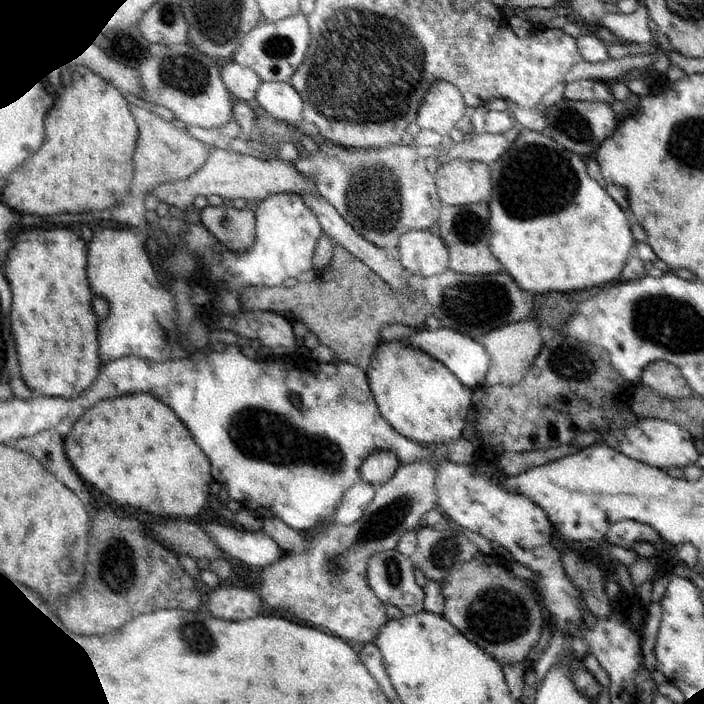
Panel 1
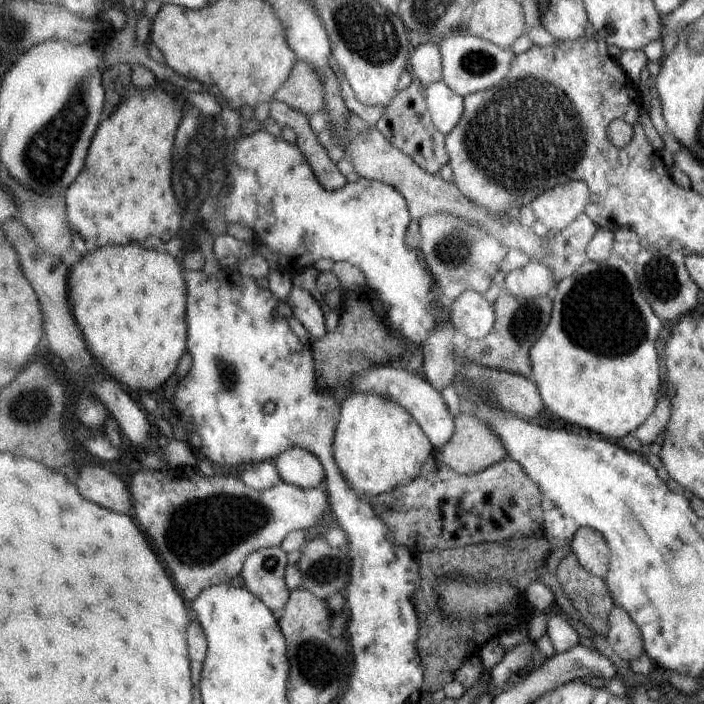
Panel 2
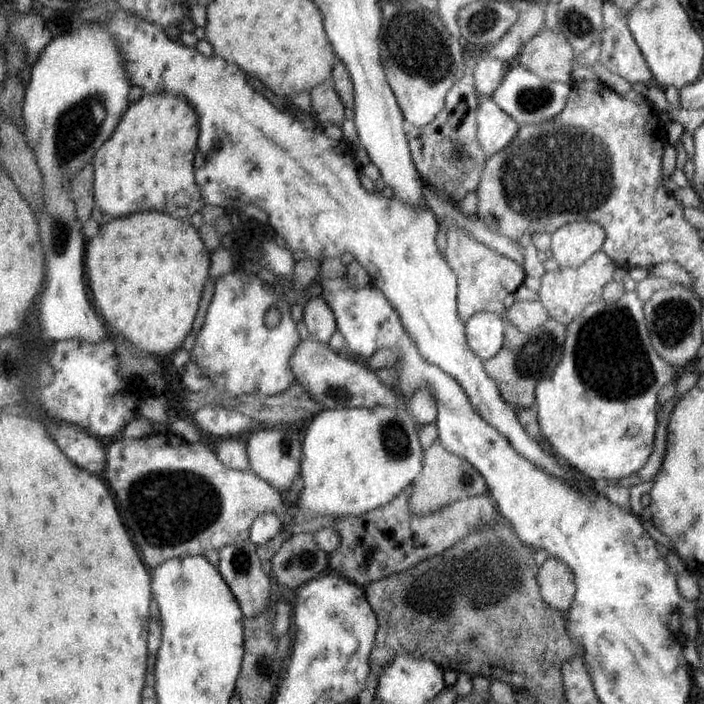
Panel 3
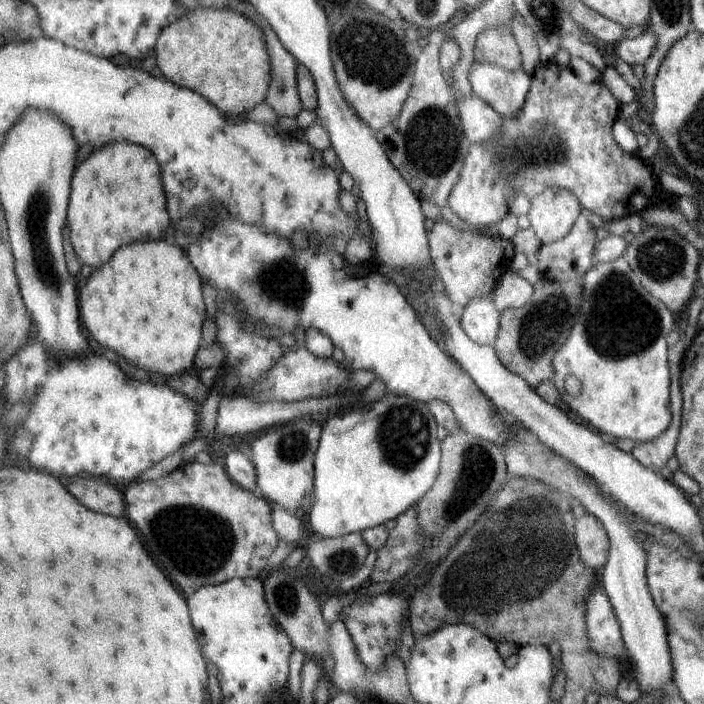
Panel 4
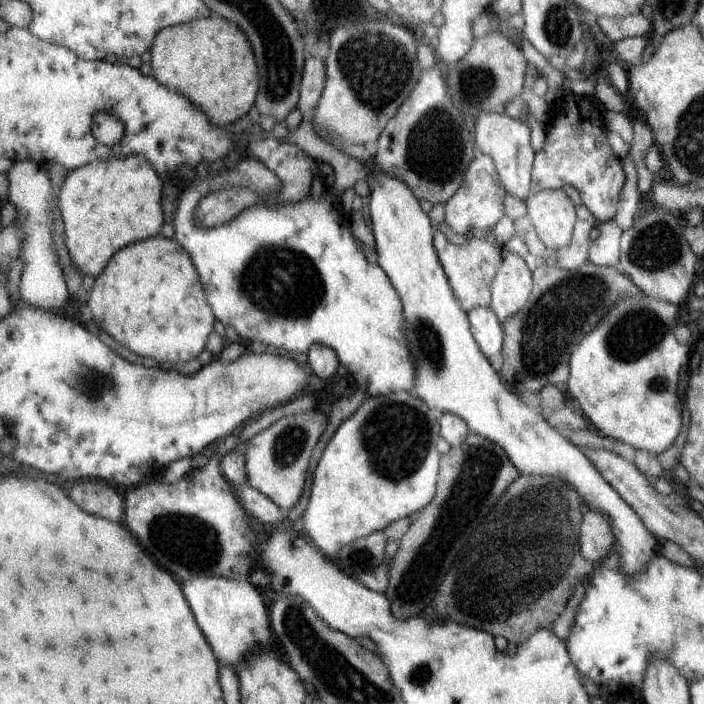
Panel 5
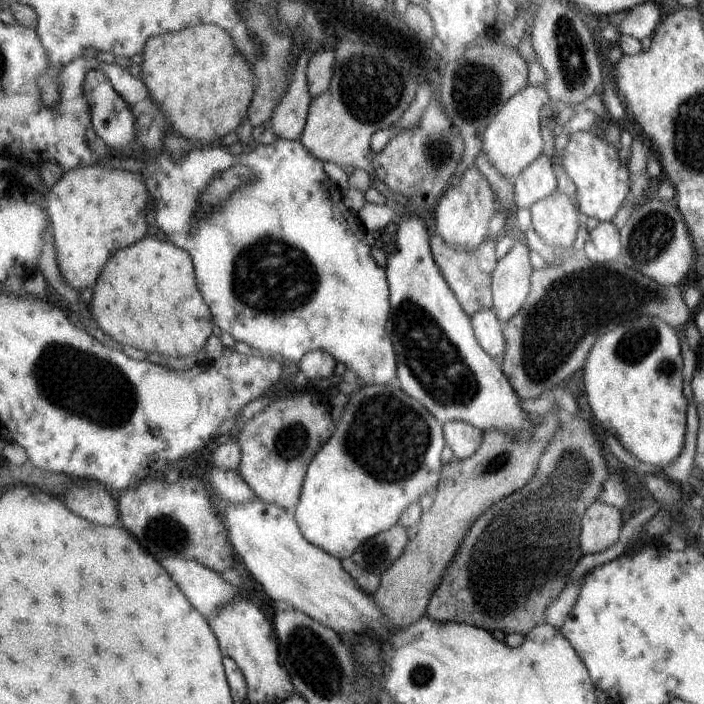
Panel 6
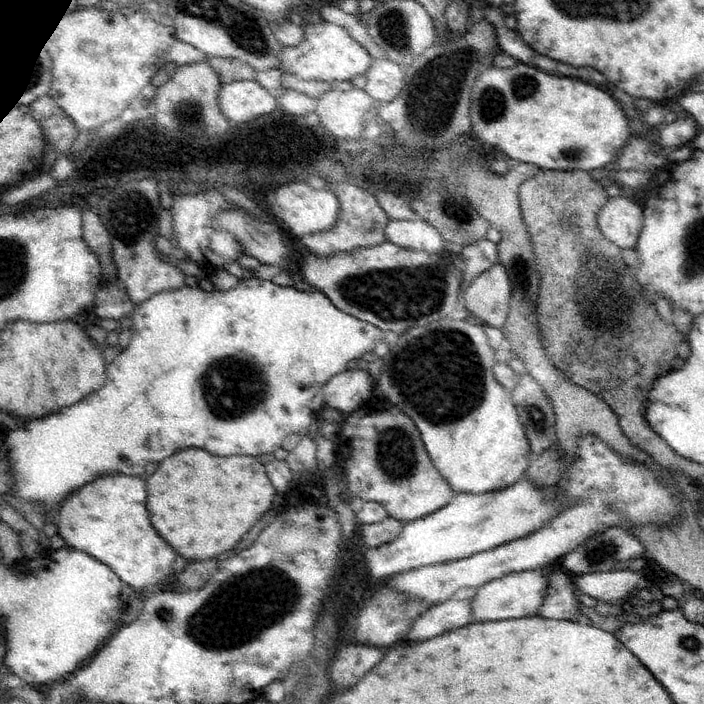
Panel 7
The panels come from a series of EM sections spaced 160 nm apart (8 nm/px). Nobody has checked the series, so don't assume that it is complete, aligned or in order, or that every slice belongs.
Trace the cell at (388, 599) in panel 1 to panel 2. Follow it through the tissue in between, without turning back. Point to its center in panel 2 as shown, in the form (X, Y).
(265, 570)

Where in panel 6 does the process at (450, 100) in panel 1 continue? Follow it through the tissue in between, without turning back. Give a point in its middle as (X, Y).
(556, 218)

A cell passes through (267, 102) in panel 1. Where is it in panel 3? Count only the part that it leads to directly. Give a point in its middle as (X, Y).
(496, 131)

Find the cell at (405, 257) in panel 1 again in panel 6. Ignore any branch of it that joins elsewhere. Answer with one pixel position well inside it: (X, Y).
(489, 328)

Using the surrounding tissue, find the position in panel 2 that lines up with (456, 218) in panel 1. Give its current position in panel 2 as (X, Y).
(514, 301)

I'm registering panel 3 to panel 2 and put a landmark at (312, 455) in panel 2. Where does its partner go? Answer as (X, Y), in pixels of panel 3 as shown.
(296, 447)

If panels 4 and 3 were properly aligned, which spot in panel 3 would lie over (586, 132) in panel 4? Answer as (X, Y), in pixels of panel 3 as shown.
(618, 172)

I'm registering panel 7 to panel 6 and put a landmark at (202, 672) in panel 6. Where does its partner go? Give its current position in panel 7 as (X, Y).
(554, 642)

